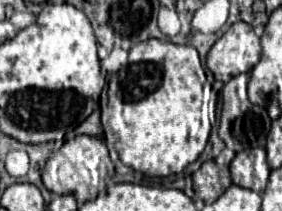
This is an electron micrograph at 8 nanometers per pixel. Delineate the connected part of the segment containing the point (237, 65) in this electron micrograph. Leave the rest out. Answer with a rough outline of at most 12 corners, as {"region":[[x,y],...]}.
{"region":[[238,21],[212,45],[206,67],[226,83],[260,61],[260,37]]}

